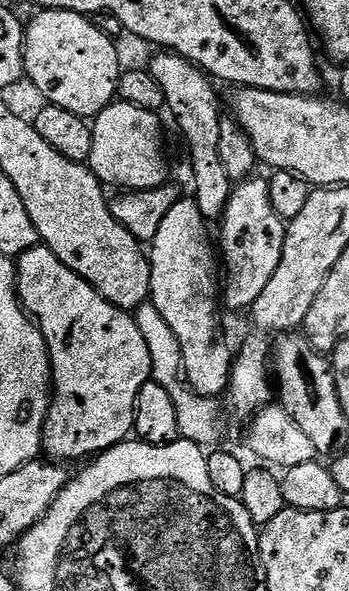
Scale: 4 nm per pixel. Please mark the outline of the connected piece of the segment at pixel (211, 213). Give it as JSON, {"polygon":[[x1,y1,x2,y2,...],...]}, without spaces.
{"polygon":[[160,50,155,54,157,56,152,60,150,71,158,86,162,86,166,112,176,119,176,124,188,143,188,156,192,159,192,184,196,187,194,199,198,204,198,210,206,221,219,221,228,205,234,182,226,174,226,169,222,166,222,157,218,155,218,126,222,109,220,100,216,97,217,85,208,73,197,68,186,58,167,50]]}

